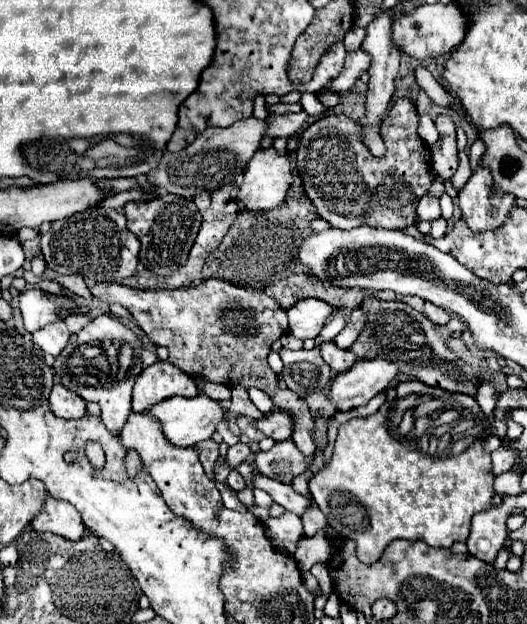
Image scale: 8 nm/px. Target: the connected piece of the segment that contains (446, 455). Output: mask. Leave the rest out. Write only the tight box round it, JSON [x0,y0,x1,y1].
[308,381,494,563]

